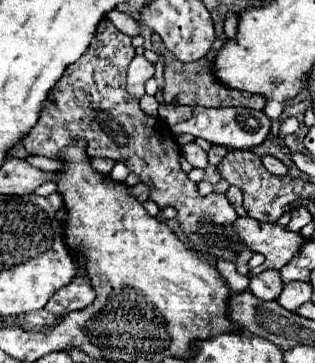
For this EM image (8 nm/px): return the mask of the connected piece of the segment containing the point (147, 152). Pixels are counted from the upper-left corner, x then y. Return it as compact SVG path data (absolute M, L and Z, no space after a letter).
M103 19L87 51L67 67L65 75L49 91L37 125L23 137L27 153L55 159L75 139L85 139L89 157L125 161L125 165L151 187L149 197L159 207L171 205L177 209L177 223L187 235L189 247L203 261L211 265L217 265L221 259L233 261L241 275L249 275L249 259L253 257L253 251L241 243L233 227L239 219L233 203L223 193L211 193L207 197L199 195L197 183L193 183L179 167L181 149L173 139L171 129L161 125L157 117L143 113L139 99L133 99L125 91L125 73L133 57L135 49L131 45L131 37L123 35L113 27L113 23Z

